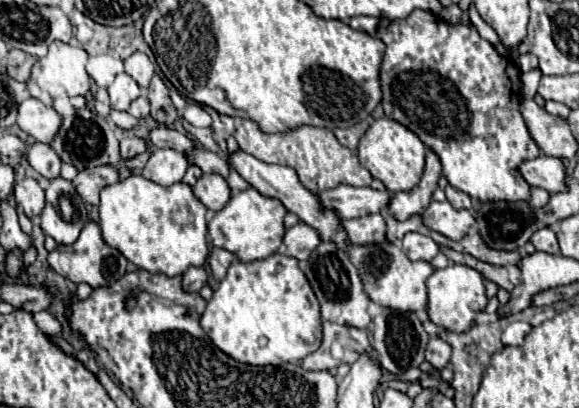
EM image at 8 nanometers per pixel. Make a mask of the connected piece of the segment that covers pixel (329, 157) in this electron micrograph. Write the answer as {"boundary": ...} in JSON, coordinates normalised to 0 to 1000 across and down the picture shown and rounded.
{"boundary":[[[425,292],[404,326],[415,365],[456,400],[480,400],[480,404],[497,404],[515,424],[515,439],[522,453],[535,468],[556,468],[556,463],[573,463],[587,449],[608,453],[608,458],[636,458],[642,449],[639,419],[632,419],[622,395],[615,370],[598,365],[594,355],[584,350],[577,326],[560,311],[539,311],[539,306],[518,306],[511,316],[463,331],[446,316],[446,306],[432,292]]]}

